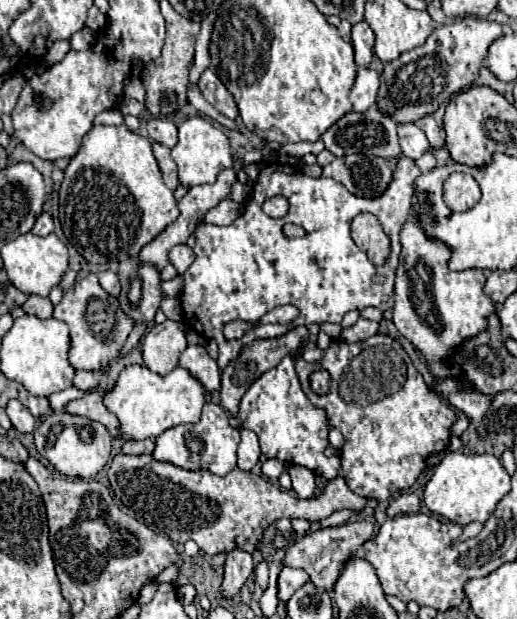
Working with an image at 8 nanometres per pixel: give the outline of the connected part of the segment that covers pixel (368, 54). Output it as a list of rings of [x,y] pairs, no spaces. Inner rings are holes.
[[[358,22],[352,26],[352,46],[356,52],[356,64],[358,66],[370,64],[370,60],[374,56],[374,52],[372,52],[374,32],[366,22]]]

